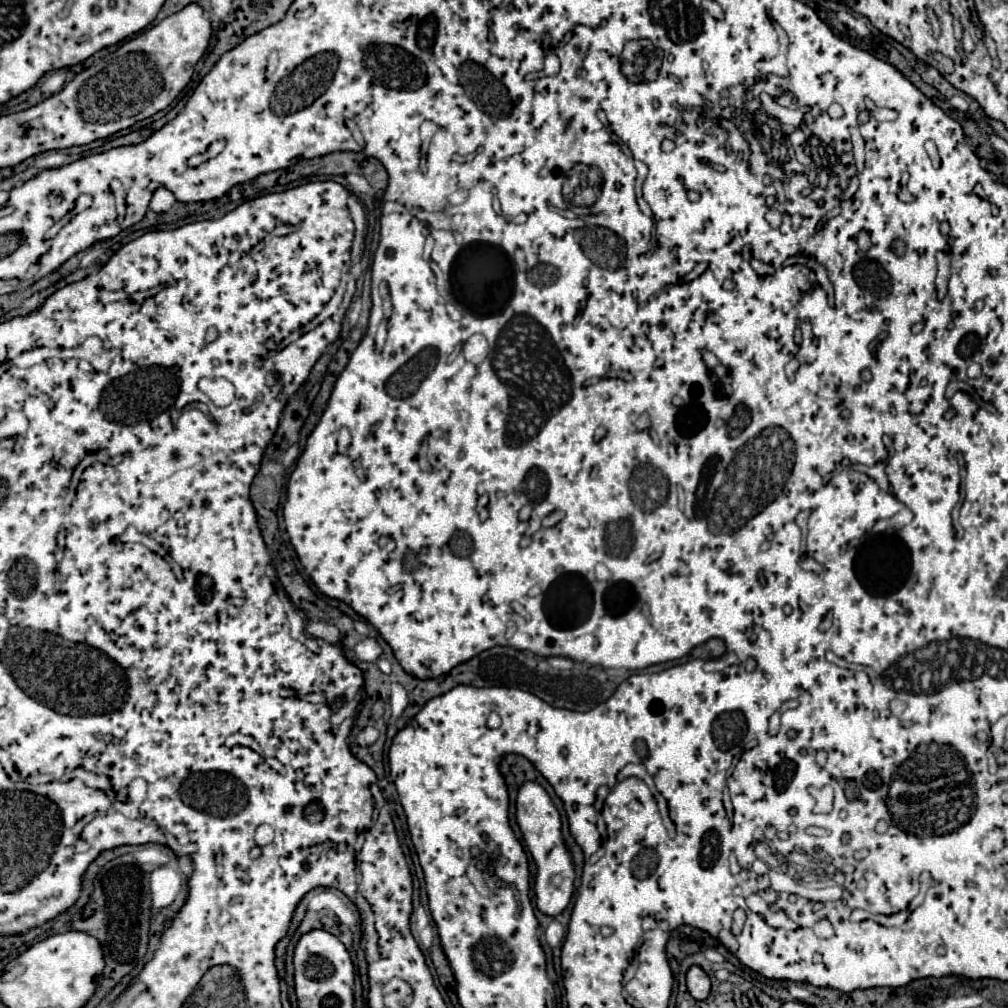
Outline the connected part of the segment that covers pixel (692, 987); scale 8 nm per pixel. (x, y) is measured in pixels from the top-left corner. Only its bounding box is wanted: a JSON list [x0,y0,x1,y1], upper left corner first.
[687,966,711,1000]

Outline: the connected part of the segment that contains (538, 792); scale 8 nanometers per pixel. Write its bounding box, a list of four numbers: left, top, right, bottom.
[517,782,575,916]

